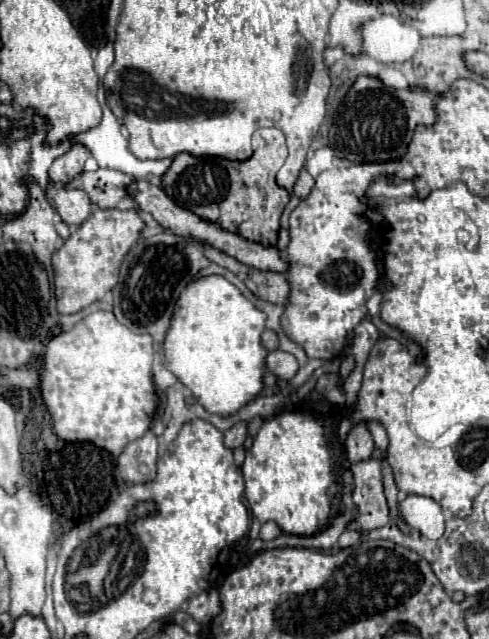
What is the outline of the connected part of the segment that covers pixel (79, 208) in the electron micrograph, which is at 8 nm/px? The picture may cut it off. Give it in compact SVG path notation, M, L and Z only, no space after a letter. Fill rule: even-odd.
M48 183L46 185L46 199L60 213L62 221L70 227L78 227L80 223L84 223L84 219L90 217L92 203L84 191L56 189L54 183Z

